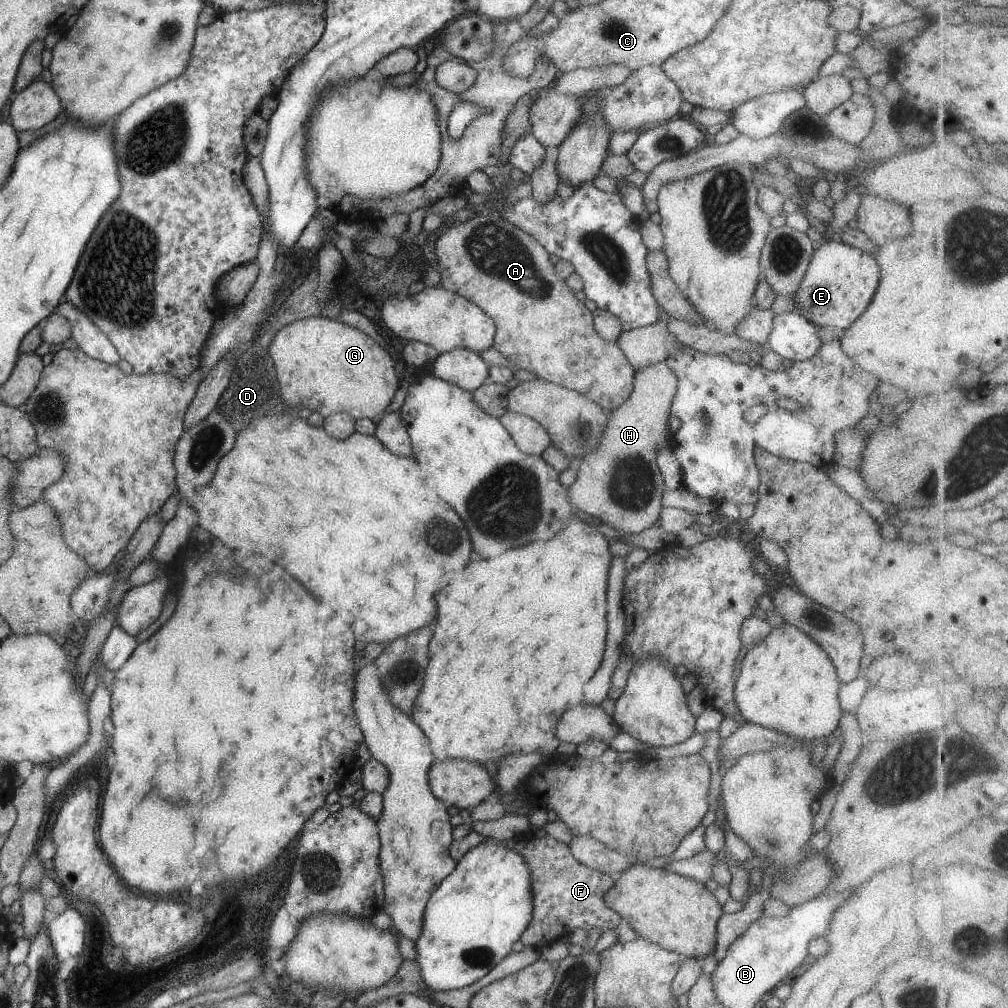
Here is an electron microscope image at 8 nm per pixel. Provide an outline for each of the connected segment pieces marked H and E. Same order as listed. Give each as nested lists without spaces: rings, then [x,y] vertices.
[[[658,362],[636,371],[632,394],[622,406],[609,412],[600,444],[591,453],[584,452],[576,458],[574,464],[578,469],[577,479],[567,488],[573,507],[590,516],[596,516],[602,523],[621,533],[642,532],[656,524],[661,515],[661,498],[666,491],[663,474],[657,465],[657,456],[662,446],[671,446],[668,418],[677,382],[676,374],[666,362]]]
[[[826,240],[816,247],[806,274],[795,292],[796,310],[816,326],[847,329],[868,308],[878,288],[880,265],[875,255],[842,240]]]

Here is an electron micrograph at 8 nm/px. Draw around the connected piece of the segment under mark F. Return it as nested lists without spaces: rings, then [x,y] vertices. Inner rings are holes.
[[[522,838],[508,840],[504,846],[520,853],[530,868],[532,878],[532,920],[528,928],[520,936],[519,941],[524,947],[544,948],[553,942],[571,934],[574,930],[616,929],[624,921],[606,906],[604,894],[616,884],[616,877],[592,870],[582,865],[570,852],[567,843],[561,843],[555,838]]]

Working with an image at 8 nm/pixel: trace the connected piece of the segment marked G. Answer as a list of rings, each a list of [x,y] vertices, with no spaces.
[[[310,316],[284,326],[274,336],[269,350],[276,364],[282,402],[288,402],[292,406],[305,406],[312,412],[321,414],[324,419],[332,413],[348,413],[354,420],[373,420],[377,416],[383,416],[399,387],[396,366],[390,354],[370,336],[333,316]]]

